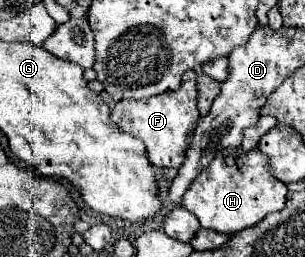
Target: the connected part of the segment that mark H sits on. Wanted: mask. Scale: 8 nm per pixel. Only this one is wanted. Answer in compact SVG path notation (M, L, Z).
M224 148L214 156L210 166L192 182L190 190L184 194L182 206L198 218L202 228L222 234L236 234L244 228L256 226L266 214L282 210L286 202L286 192L286 184L272 176L268 158L262 152Z

